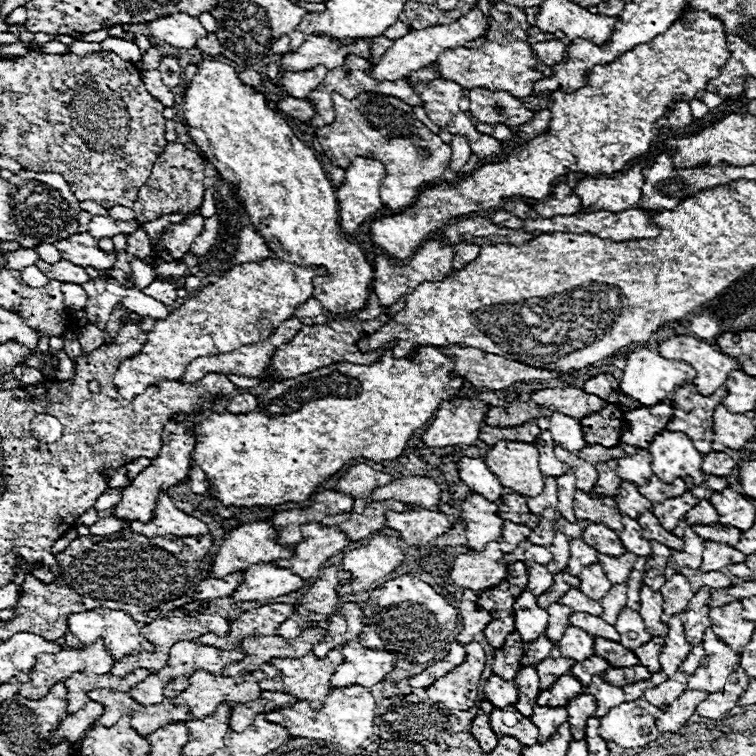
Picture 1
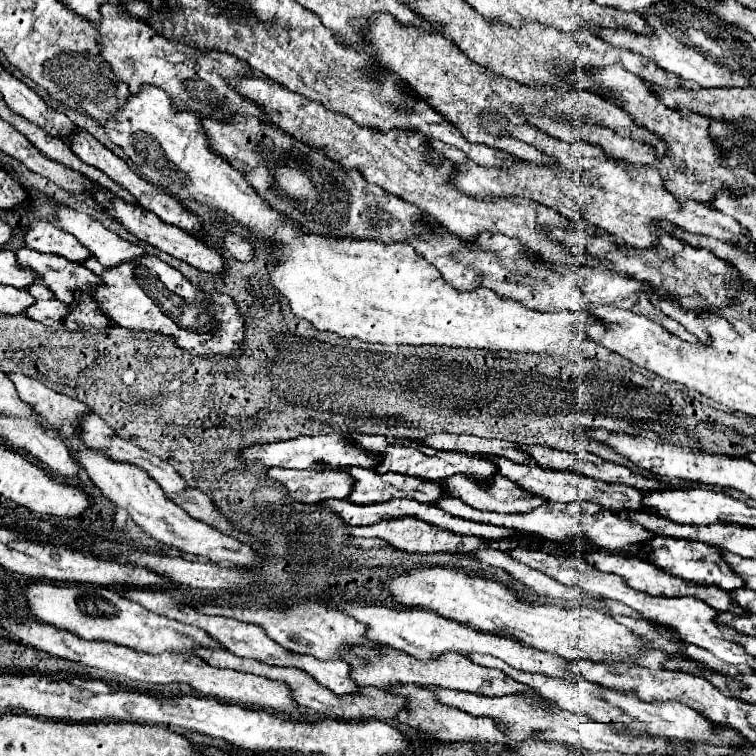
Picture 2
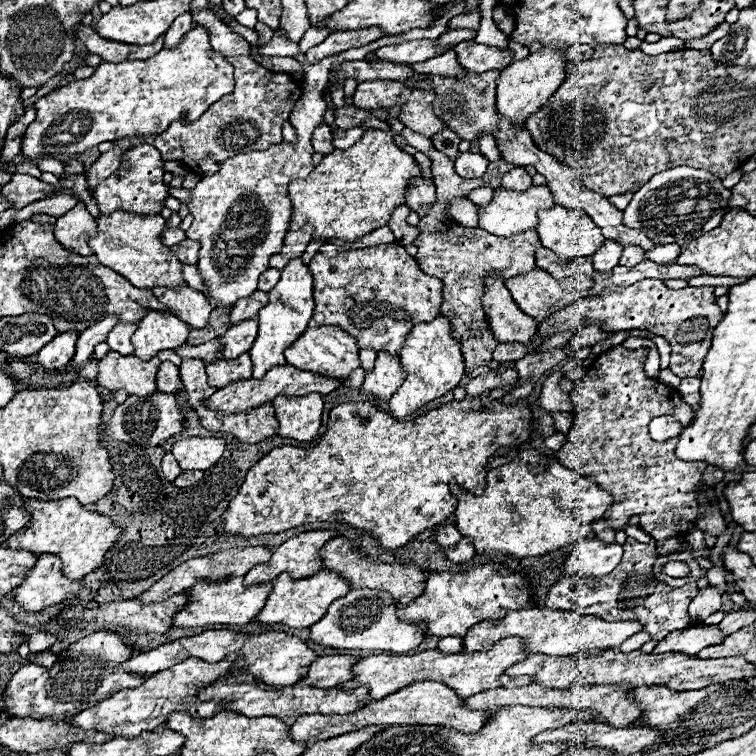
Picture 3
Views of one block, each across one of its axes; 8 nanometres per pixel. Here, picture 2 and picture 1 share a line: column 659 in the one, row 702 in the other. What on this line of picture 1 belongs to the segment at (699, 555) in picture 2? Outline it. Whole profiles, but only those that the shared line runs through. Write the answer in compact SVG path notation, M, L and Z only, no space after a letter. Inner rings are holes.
M566 674L562 676L562 680L556 680L554 686L550 686L546 692L540 692L536 698L538 706L566 706L570 702L570 698L582 694L582 684Z

